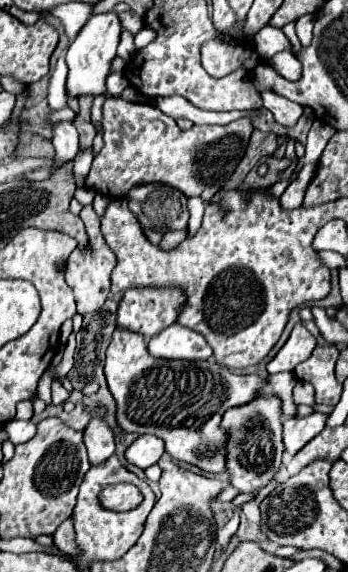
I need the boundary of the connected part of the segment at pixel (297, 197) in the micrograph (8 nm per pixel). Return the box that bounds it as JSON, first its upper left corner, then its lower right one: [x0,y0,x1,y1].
[280,165,316,209]

